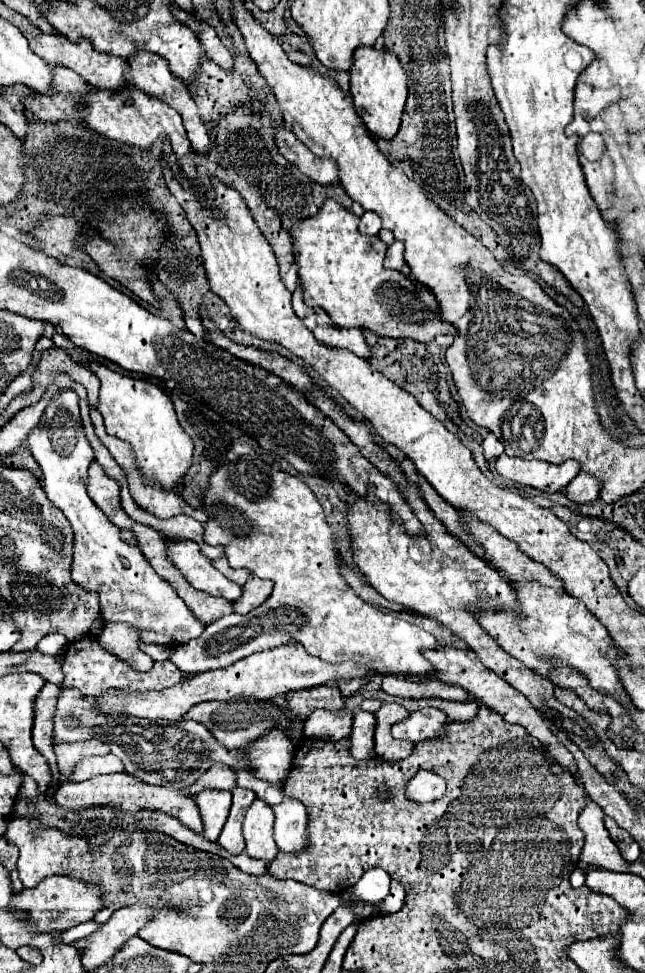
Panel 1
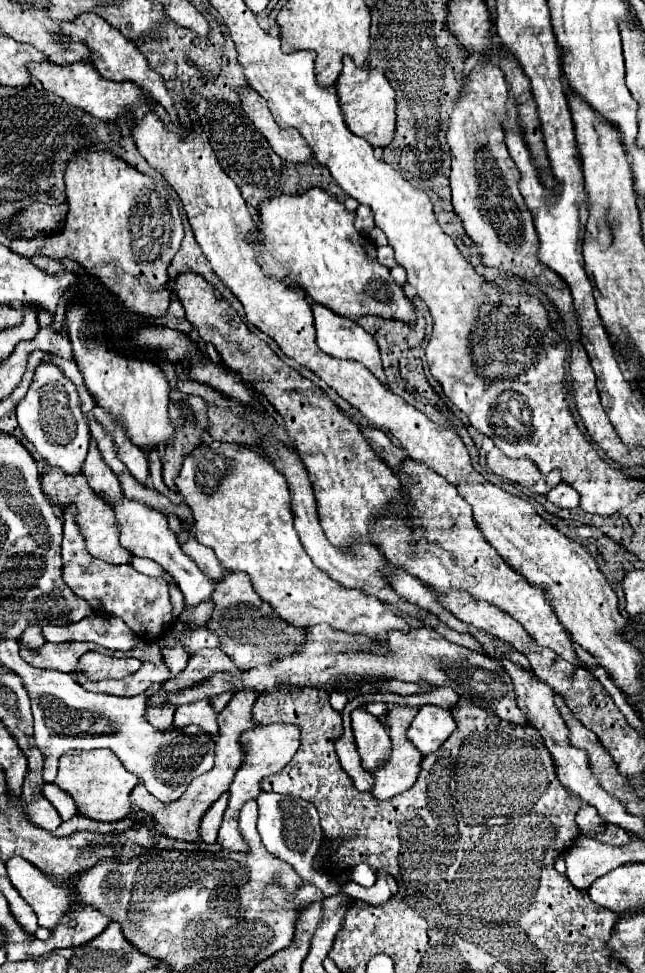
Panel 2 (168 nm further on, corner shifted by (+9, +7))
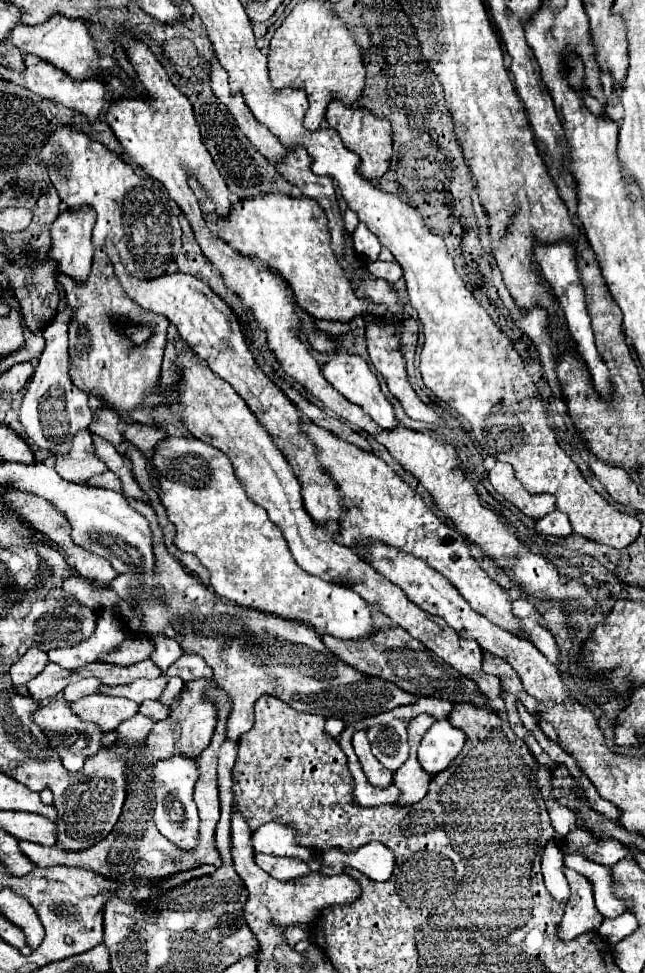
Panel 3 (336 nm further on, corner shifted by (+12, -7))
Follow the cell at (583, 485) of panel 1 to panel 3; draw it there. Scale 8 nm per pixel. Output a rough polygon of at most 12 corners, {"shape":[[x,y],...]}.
{"shape":[[553,510],[535,524],[539,536],[567,538],[571,524]]}

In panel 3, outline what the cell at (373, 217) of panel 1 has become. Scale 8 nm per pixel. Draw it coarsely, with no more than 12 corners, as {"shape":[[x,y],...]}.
{"shape":[[363,222],[353,232],[355,252],[365,262],[377,260],[381,242]]}

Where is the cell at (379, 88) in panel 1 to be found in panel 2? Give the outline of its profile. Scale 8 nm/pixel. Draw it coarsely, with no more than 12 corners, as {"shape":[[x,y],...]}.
{"shape":[[344,56],[336,94],[350,132],[388,146],[394,88]]}

